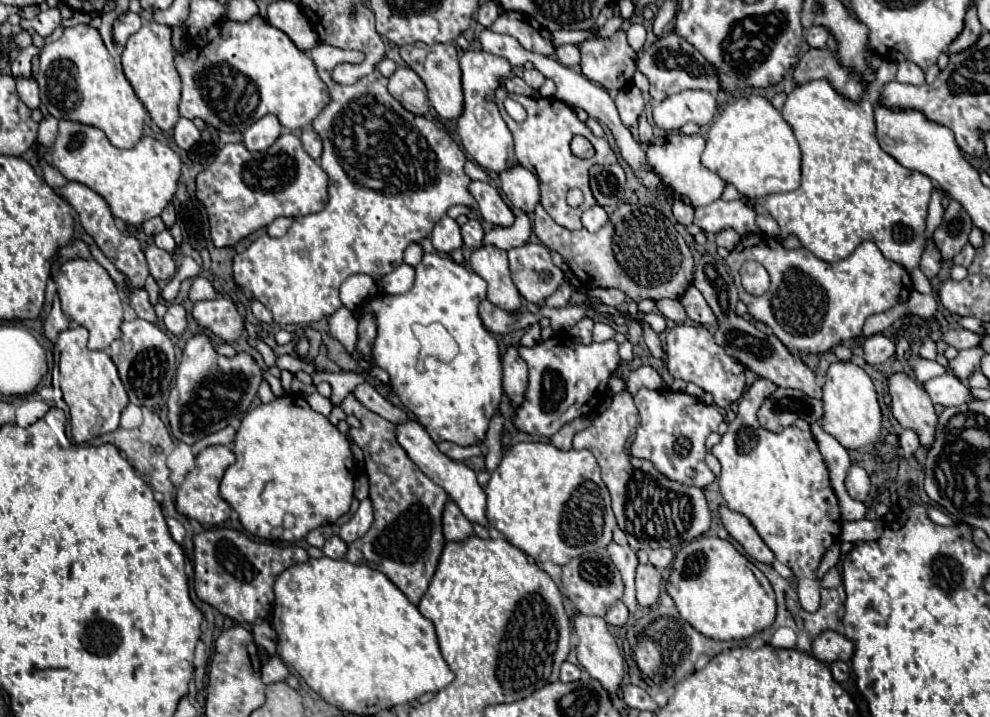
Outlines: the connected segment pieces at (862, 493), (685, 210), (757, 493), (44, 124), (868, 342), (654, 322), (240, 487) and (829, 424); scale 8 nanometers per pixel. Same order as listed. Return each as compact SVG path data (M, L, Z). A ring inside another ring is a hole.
M852 465L852 469L848 471L848 477L846 477L846 489L848 489L848 495L852 499L866 501L868 493L870 493L870 477L868 477L868 473L862 467Z
M675 203L671 205L671 210L675 219L685 227L693 223L694 209L692 207L683 203Z
M758 377L742 395L738 403L738 417L728 423L728 431L722 435L722 441L712 447L712 455L720 461L722 473L720 473L720 493L726 501L726 505L732 511L738 511L746 515L752 525L756 527L758 535L762 541L774 551L776 559L784 565L788 565L794 575L798 577L798 597L800 605L814 613L820 607L820 587L816 583L816 569L826 553L826 549L838 541L840 529L842 529L842 519L840 519L840 509L838 509L838 499L830 487L830 477L828 469L824 465L824 459L818 451L816 441L812 439L810 425L804 419L798 418L788 429L782 433L772 433L760 427L758 423L758 407L776 391L776 385L770 383L768 379Z
M52 115L42 117L42 121L40 121L40 129L38 129L38 143L52 147L54 139L56 139L56 131L58 131L58 123L56 123L56 119L54 119Z
M878 333L878 335L866 337L862 347L866 353L866 361L872 365L878 365L878 363L888 361L896 353L896 339Z
M638 312L631 320L646 323L657 333L663 332L667 327L665 317L659 313L643 314Z
M278 397L268 405L254 407L240 423L234 439L236 463L230 465L220 483L222 499L240 515L244 529L266 541L296 543L308 531L322 525L332 525L348 513L354 497L356 464L348 437L340 433L324 415L310 409L304 397ZM284 515L294 517L292 527L284 527Z
M836 361L828 367L824 383L824 419L822 429L838 439L846 449L862 449L874 445L882 429L882 411L878 405L878 395L874 383L864 369L850 361Z

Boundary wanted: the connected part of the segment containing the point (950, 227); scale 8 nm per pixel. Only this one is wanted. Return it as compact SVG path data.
M950 201L948 209L944 211L944 219L940 227L934 231L934 243L938 245L942 259L950 261L962 247L968 243L968 235L972 231L972 219L962 209L958 201Z

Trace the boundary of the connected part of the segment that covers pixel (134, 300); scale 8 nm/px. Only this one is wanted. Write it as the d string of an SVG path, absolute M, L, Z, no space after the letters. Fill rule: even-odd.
M132 291L132 295L130 295L130 305L132 305L132 309L138 313L138 317L142 317L142 319L154 323L154 325L158 325L158 317L156 317L156 313L154 313L154 307L152 307L150 301L148 301L148 293L146 293L146 291Z

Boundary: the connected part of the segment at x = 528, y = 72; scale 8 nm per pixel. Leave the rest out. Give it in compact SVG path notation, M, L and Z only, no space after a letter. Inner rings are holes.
M526 67L522 79L524 79L526 85L530 85L532 89L540 89L540 87L544 85L544 81L546 81L546 77L544 77L538 69L534 69L534 67Z

